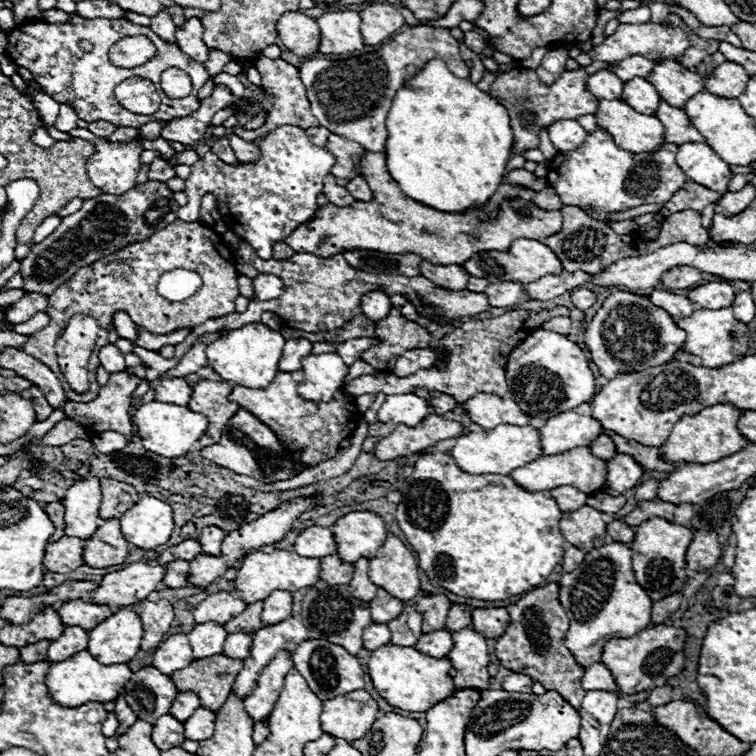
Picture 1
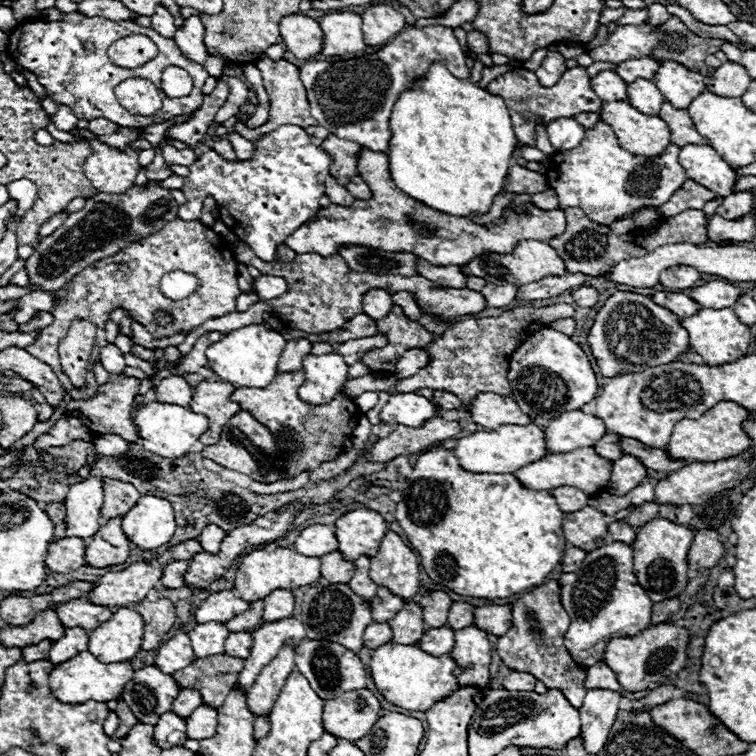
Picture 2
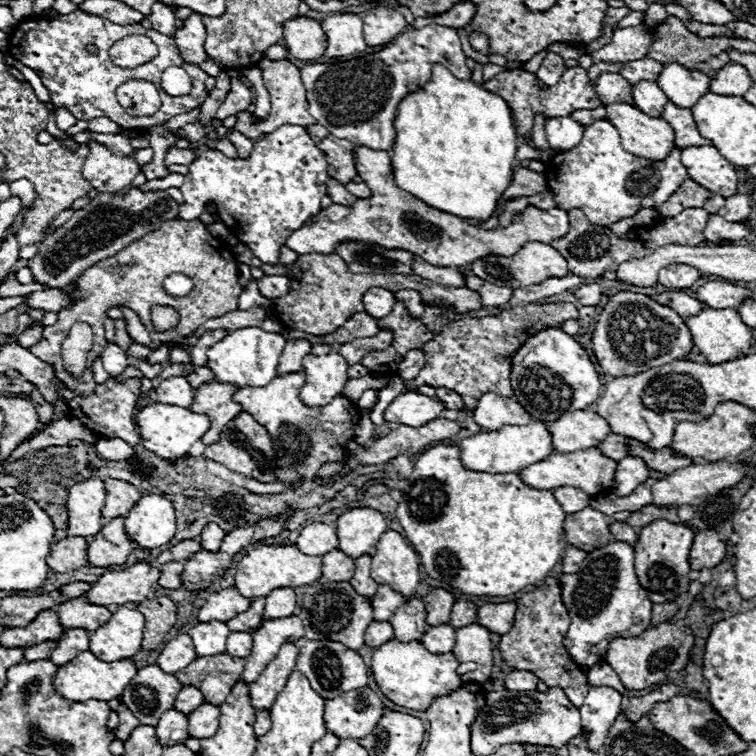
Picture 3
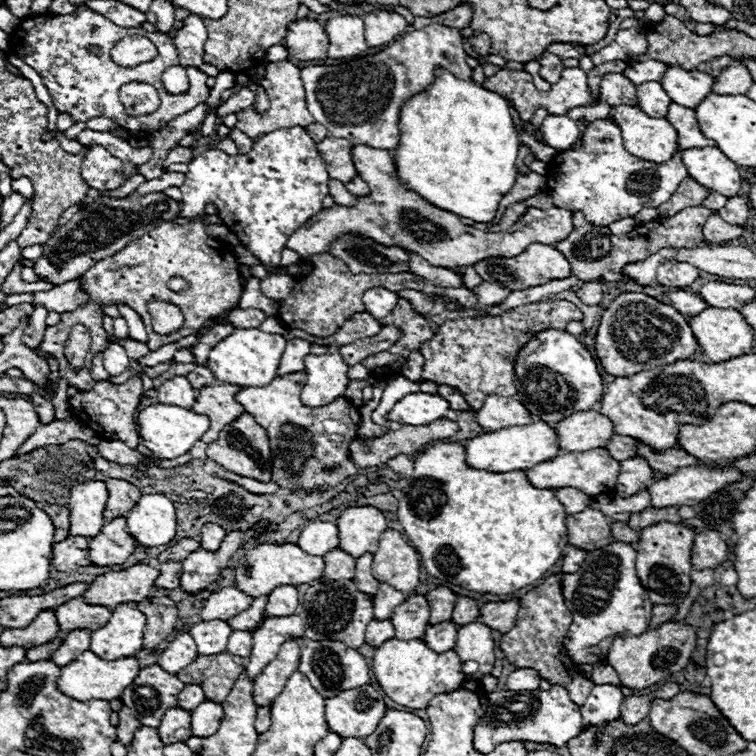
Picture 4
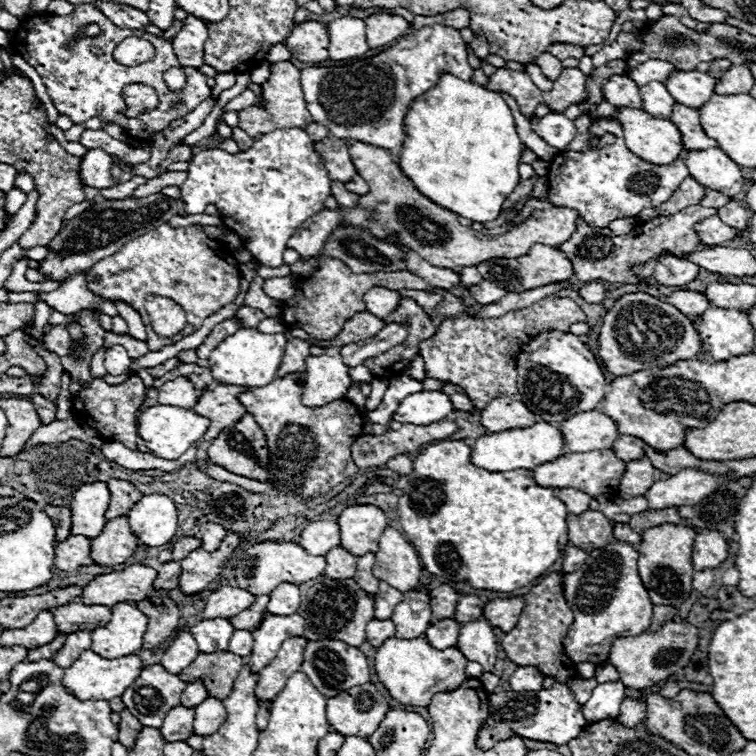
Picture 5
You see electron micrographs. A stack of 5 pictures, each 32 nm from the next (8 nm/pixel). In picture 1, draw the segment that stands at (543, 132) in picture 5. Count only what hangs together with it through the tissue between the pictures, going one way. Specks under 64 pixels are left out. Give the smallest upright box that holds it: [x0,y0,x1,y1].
[548,120,586,152]

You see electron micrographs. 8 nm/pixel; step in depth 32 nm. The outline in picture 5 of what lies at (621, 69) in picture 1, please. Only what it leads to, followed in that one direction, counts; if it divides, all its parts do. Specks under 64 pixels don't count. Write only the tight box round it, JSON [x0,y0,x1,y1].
[626,60,674,86]

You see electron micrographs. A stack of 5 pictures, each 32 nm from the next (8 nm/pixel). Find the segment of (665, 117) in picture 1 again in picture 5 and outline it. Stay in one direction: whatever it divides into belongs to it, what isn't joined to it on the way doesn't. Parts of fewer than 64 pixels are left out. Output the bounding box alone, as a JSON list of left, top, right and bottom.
[670,106,718,150]

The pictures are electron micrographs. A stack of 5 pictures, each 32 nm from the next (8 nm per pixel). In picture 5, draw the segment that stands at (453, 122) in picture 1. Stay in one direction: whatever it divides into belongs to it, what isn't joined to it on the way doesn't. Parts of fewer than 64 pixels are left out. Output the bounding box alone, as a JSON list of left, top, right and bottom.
[400,74,522,222]

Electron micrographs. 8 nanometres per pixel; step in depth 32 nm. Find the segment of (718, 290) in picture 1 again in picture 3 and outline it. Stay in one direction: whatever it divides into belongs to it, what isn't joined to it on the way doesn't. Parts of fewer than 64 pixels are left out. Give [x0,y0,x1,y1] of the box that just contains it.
[694,280,752,308]

